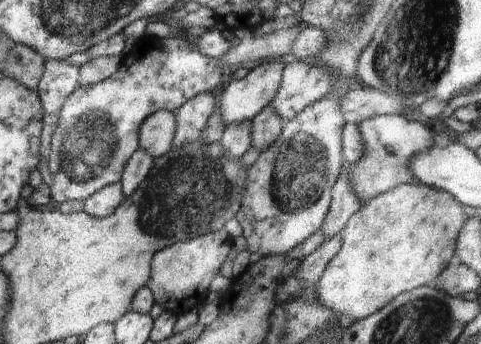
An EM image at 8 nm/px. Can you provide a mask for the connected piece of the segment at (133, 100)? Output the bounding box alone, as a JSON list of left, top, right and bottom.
[49,35,228,205]

